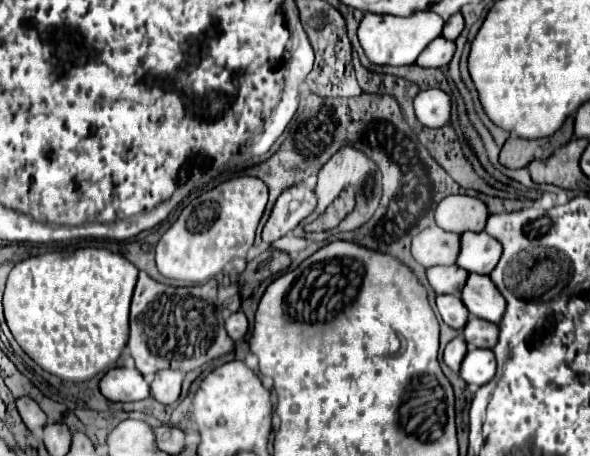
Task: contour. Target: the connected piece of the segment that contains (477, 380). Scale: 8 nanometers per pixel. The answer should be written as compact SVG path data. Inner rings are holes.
M470 350L462 360L460 376L472 386L484 386L496 374L496 360L492 350Z

